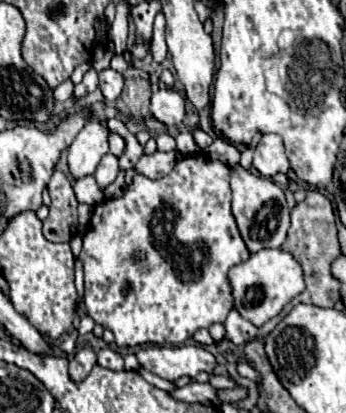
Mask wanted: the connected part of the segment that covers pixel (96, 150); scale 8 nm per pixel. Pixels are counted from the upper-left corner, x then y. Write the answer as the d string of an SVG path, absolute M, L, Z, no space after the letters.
M91 120L69 146L69 172L71 176L83 178L95 172L99 160L109 152L107 126Z

